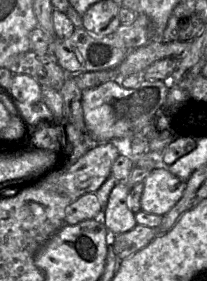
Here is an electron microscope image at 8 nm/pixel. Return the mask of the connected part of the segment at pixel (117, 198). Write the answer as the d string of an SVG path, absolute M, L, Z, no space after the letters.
M117 182L110 192L104 208L104 225L109 234L125 233L137 224L135 214L127 207L127 195L130 189L126 182Z

